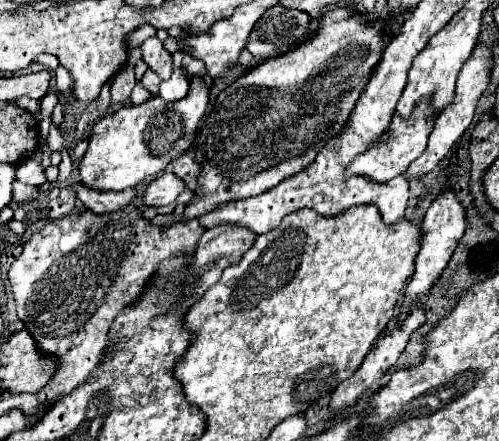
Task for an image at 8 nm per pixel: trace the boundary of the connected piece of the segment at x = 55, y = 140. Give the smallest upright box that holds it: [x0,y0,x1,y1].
[46,123,68,152]

